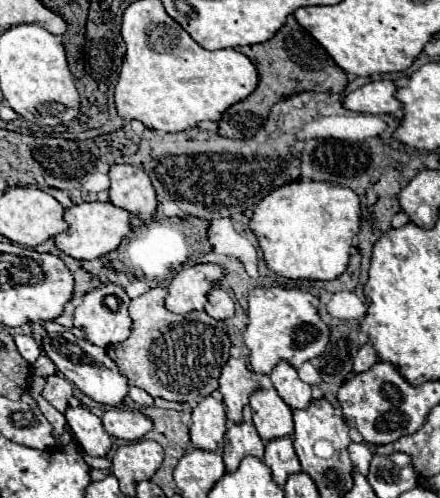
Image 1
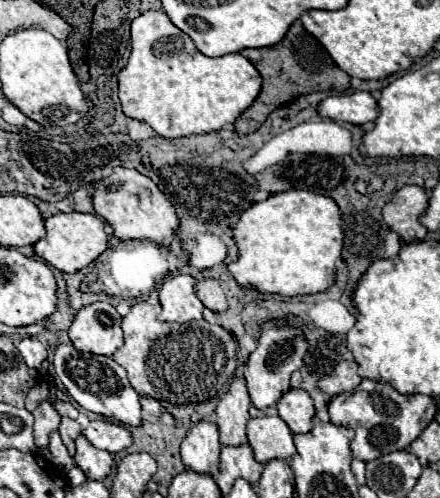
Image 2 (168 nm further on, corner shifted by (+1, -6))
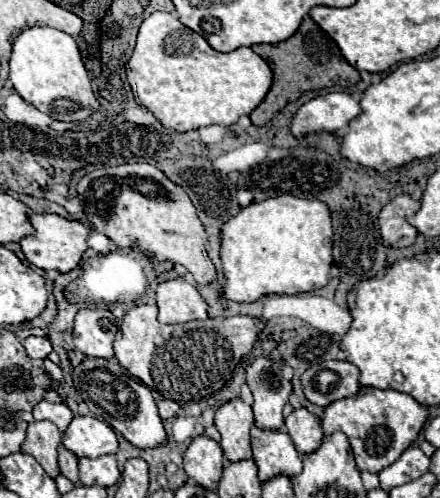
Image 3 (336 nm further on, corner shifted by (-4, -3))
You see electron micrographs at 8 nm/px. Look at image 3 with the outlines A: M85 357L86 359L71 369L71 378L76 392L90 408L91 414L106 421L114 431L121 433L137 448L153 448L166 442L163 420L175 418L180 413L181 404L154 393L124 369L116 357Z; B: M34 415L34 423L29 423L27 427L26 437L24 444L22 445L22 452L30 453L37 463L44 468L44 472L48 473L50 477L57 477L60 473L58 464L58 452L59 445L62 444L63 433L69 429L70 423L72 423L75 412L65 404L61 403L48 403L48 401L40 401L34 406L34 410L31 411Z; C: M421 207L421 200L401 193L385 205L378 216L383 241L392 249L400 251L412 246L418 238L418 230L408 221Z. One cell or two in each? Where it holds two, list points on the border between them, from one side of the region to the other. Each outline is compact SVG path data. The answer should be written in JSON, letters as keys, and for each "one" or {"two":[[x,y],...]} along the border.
{"A":{"two":[[154,393],[156,408],[159,416],[163,419]]},"B":{"two":[[36,421],[42,419],[50,420],[62,434]]},"C":"one"}

